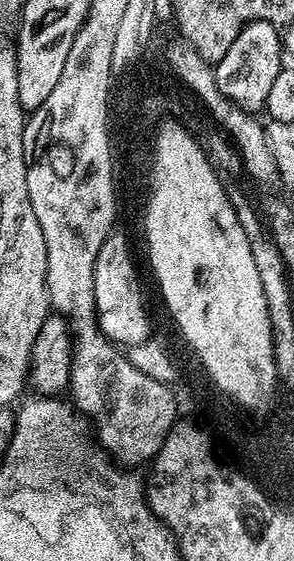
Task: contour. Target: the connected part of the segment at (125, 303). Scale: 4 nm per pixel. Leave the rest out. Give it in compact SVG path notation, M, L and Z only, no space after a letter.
M118 233L107 236L101 253L97 253L95 266L95 314L99 328L116 345L130 345L152 338L151 319L147 316L147 303L143 300L143 287L131 260L131 247Z

